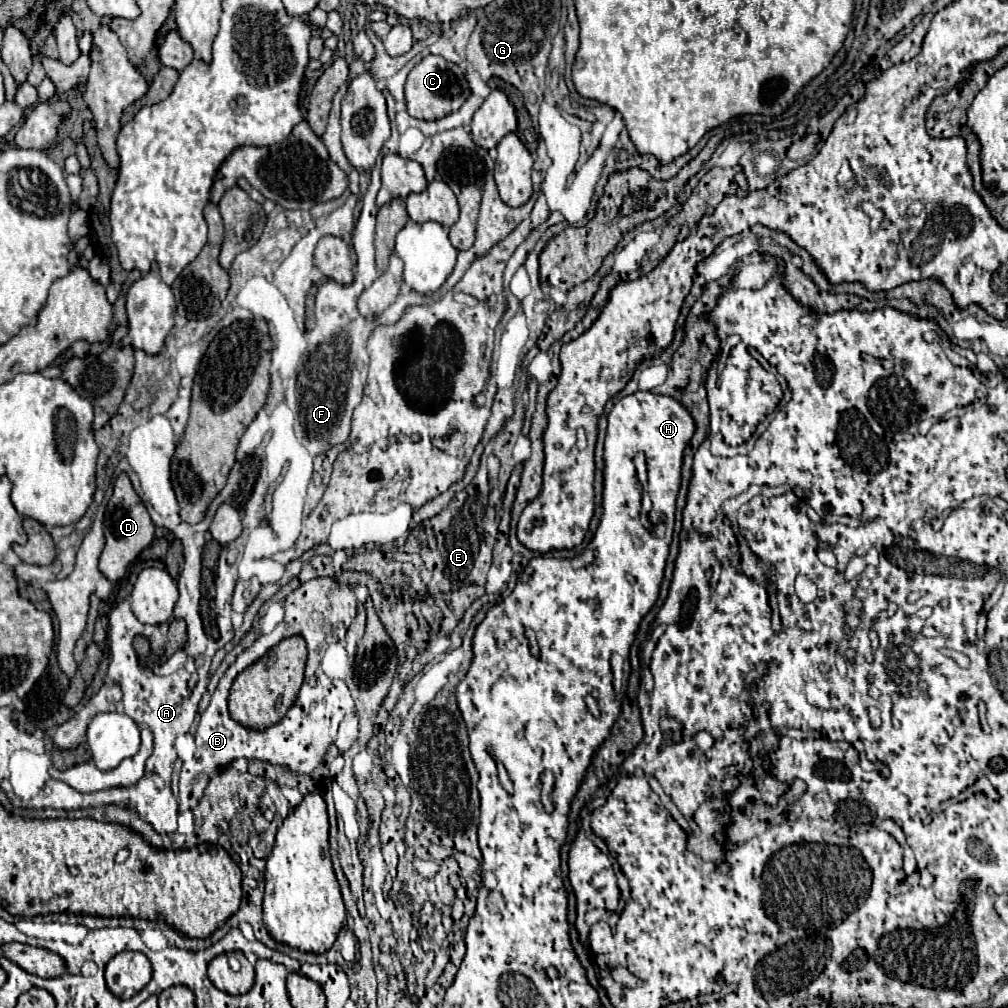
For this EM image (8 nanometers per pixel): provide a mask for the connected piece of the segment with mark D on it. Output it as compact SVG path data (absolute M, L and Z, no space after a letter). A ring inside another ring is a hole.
M120 474L116 484L114 484L114 494L108 502L108 510L106 510L106 546L102 550L100 556L100 572L110 580L110 582L120 582L130 566L130 562L152 544L154 540L154 524L142 504L142 500L138 498L138 494L134 492L130 478L126 474Z

